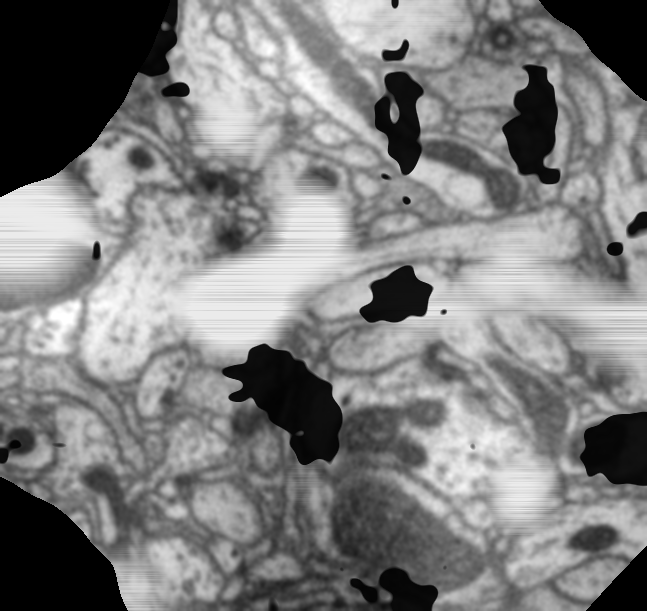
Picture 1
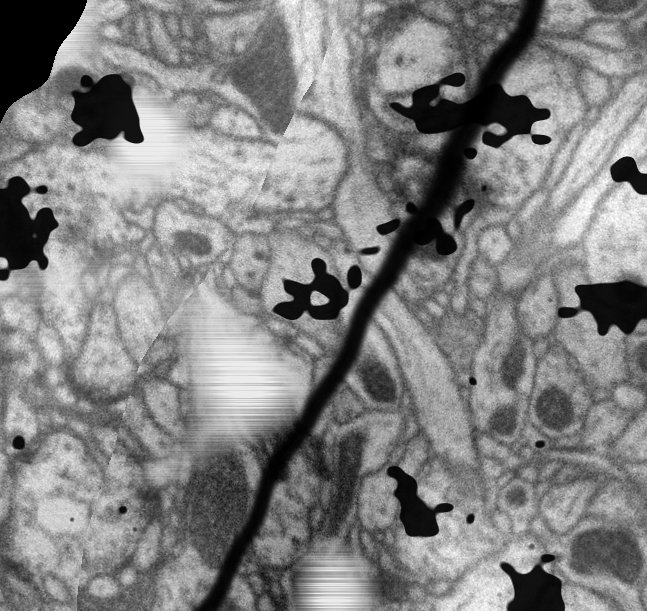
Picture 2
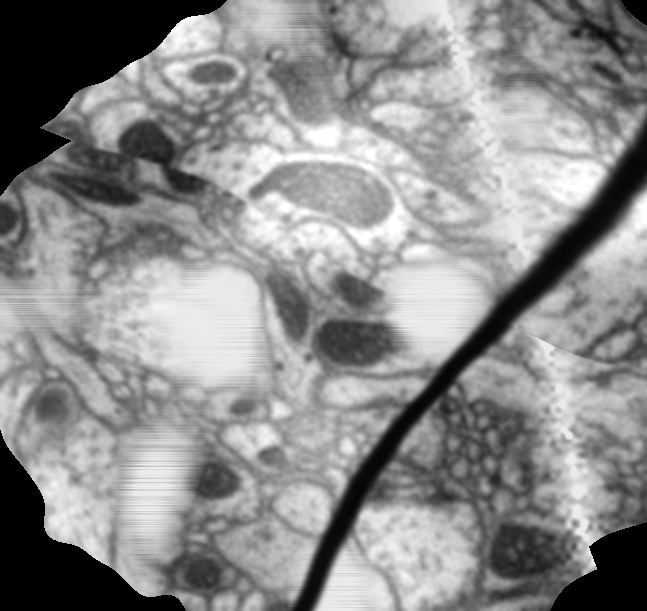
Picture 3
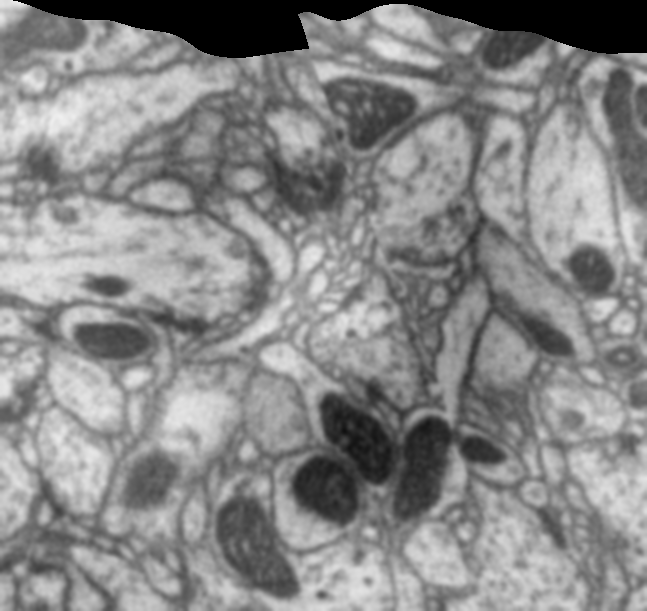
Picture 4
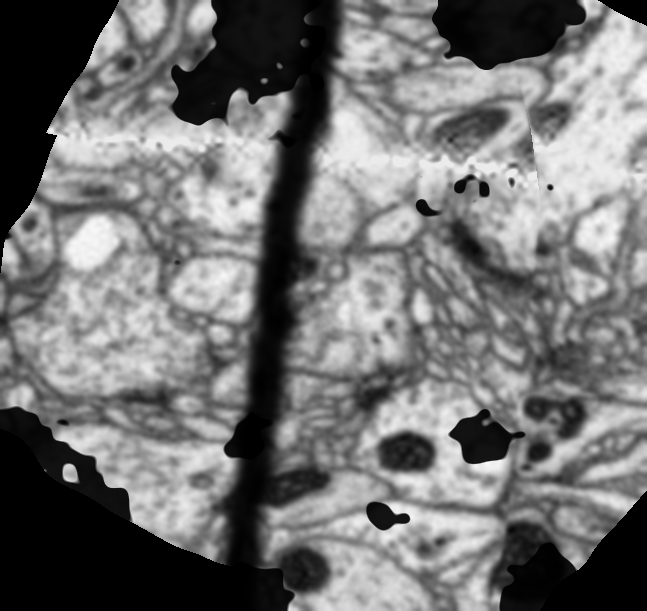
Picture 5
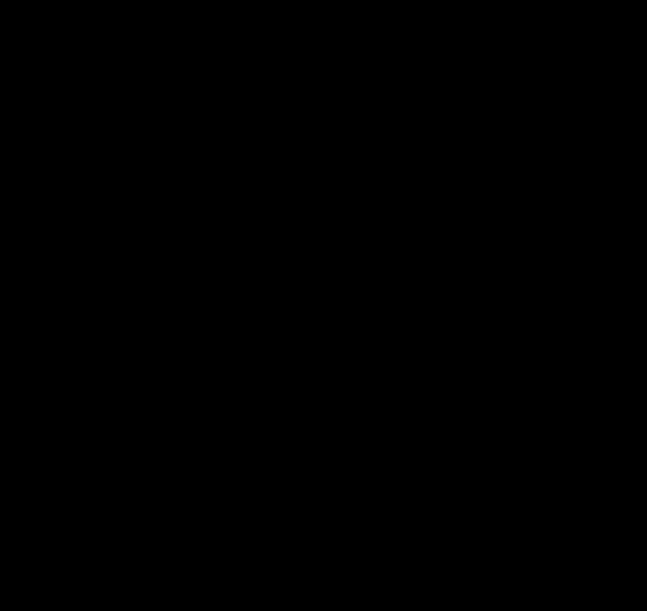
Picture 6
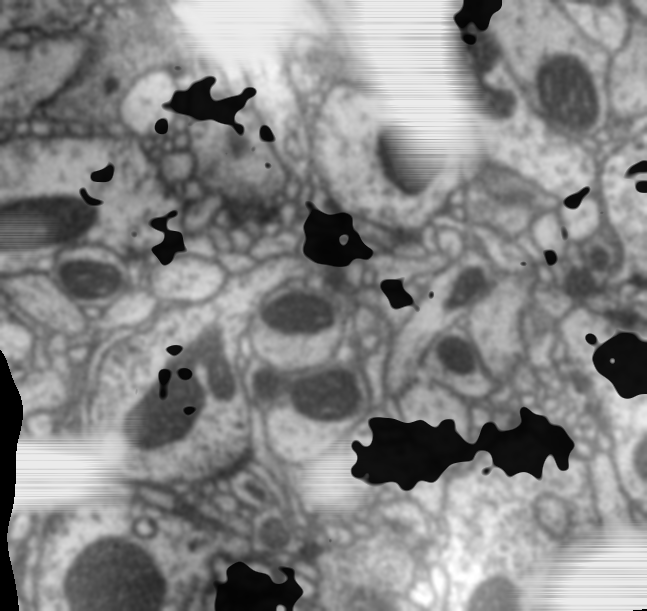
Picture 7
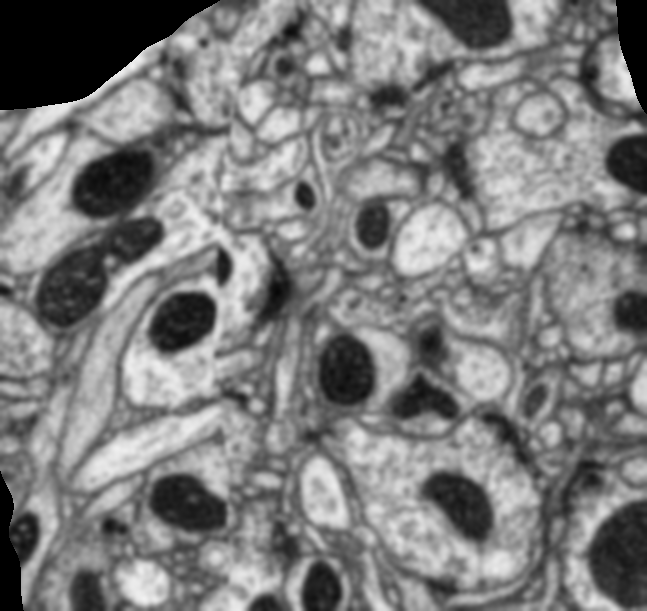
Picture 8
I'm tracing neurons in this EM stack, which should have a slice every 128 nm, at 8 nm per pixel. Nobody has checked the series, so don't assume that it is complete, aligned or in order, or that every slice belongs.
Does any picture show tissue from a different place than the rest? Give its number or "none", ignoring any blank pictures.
none

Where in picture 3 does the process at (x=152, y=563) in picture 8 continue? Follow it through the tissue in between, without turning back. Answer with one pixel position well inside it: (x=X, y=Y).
(x=616, y=345)

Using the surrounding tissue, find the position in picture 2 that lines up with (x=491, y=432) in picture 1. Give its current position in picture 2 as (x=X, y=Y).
(x=292, y=509)

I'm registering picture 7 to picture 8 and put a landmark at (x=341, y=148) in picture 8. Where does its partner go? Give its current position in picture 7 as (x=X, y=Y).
(x=525, y=321)

